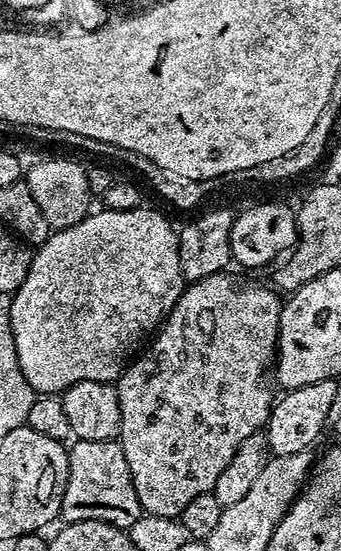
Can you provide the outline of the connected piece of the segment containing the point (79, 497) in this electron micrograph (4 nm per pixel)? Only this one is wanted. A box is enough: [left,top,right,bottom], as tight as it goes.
[60,440,143,531]

